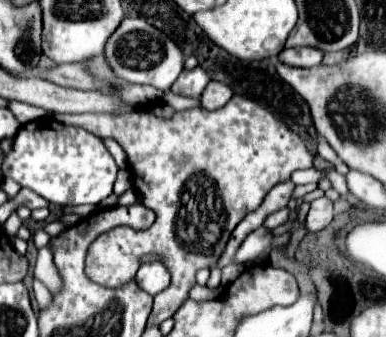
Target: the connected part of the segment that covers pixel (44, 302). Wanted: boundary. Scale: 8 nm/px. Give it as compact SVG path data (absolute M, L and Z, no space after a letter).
M35 281L33 291L35 291L35 299L37 299L39 307L41 307L41 309L47 309L49 303L51 303L51 295L49 295L49 291L47 291L39 281Z

